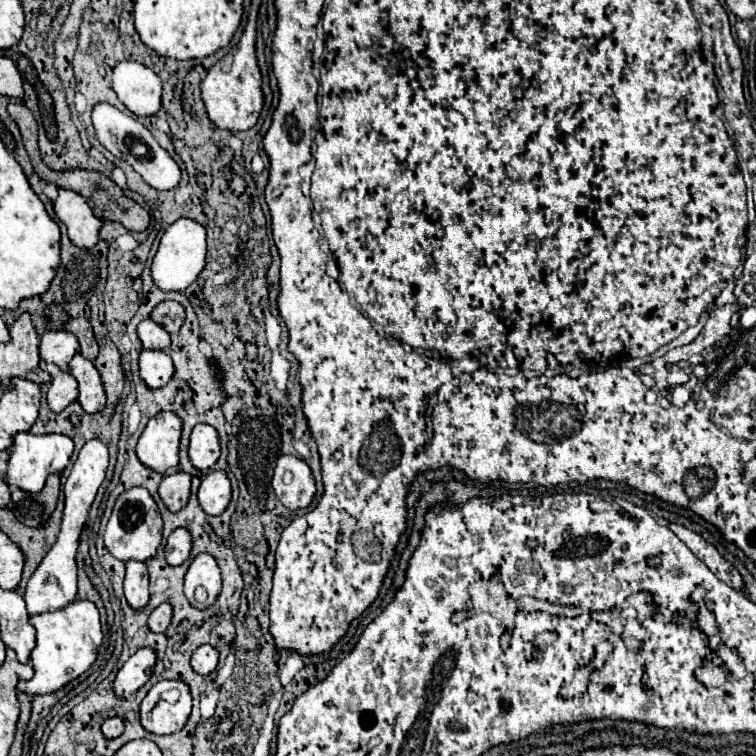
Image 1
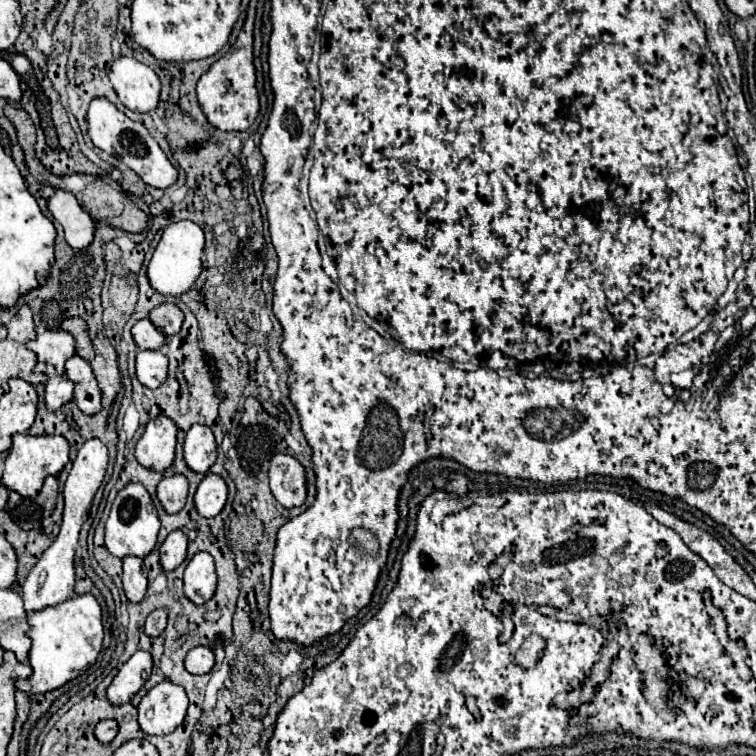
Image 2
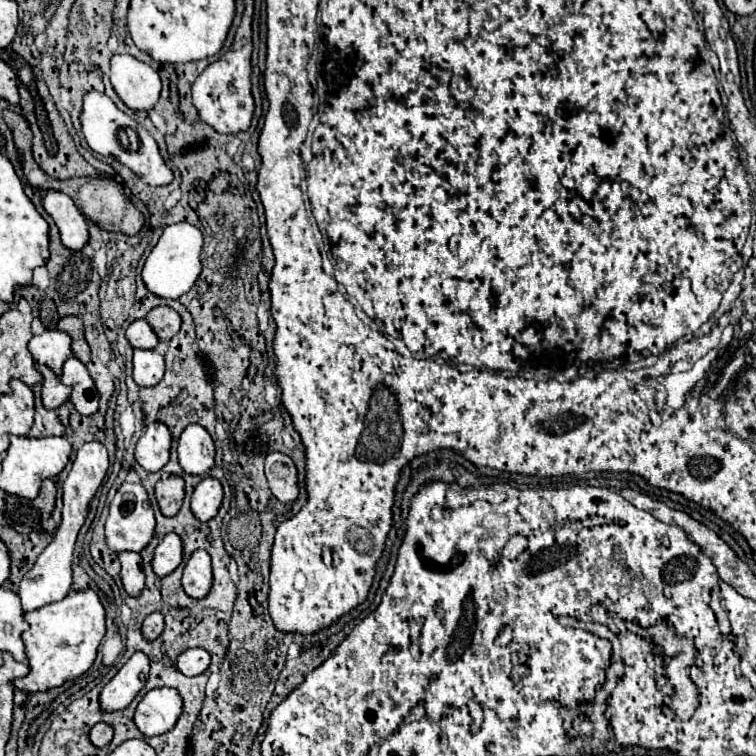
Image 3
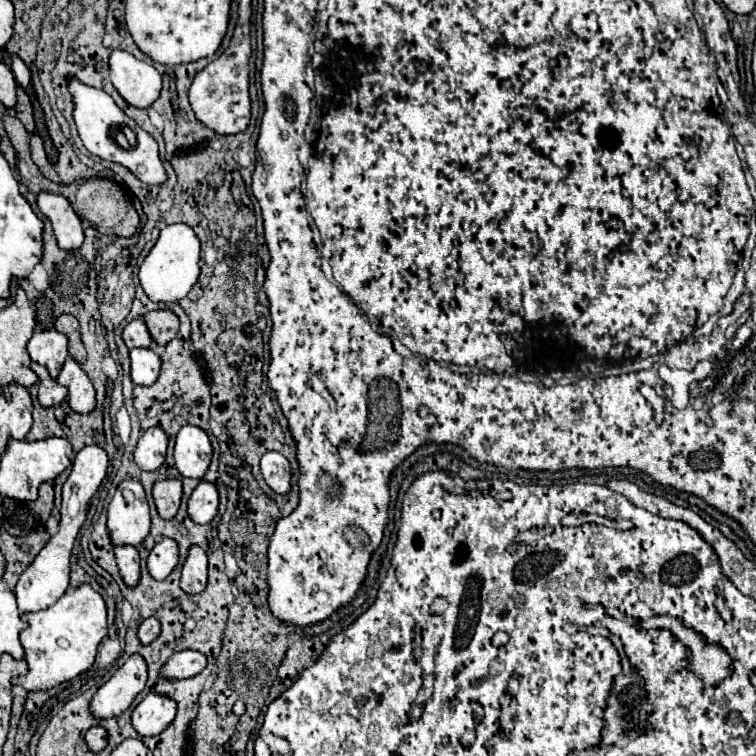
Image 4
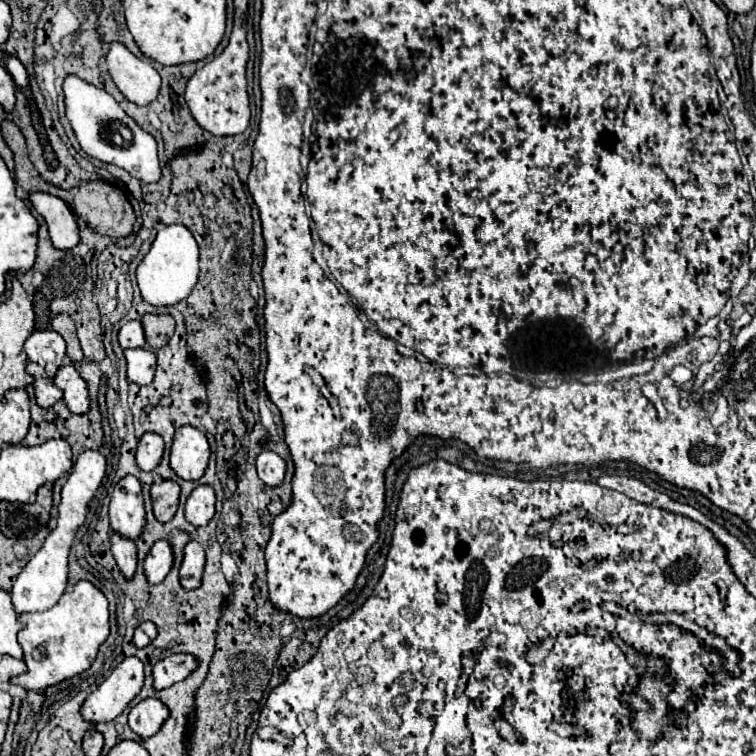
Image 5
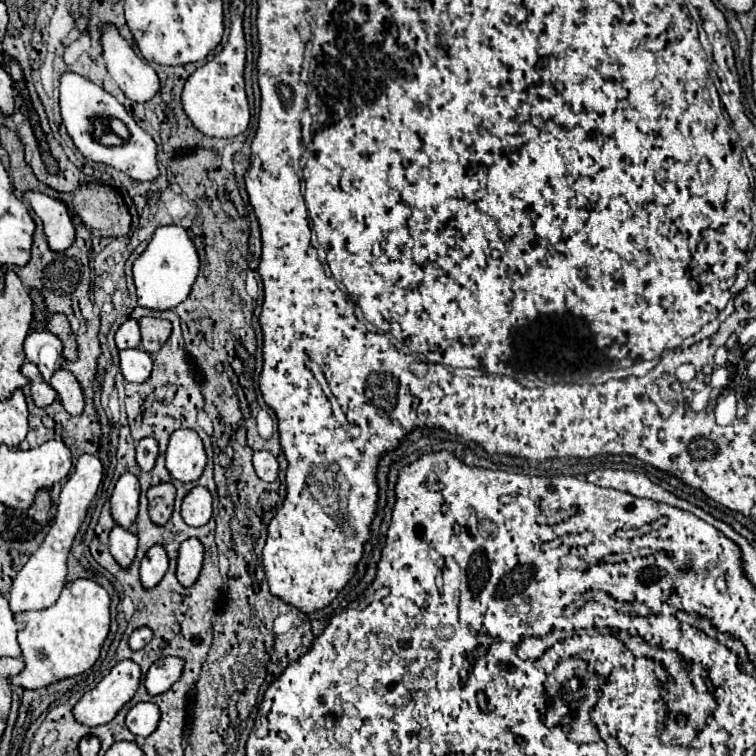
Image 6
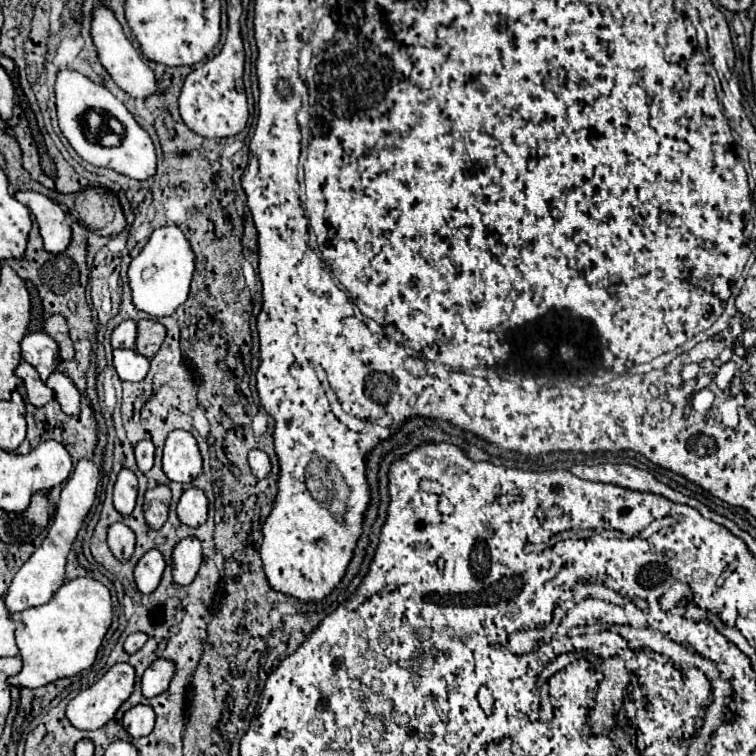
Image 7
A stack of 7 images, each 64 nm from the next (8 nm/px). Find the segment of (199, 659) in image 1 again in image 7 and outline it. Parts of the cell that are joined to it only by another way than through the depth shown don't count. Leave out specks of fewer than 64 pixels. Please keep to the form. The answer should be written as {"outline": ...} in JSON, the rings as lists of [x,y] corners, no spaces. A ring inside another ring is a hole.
{"outline":[[[158,658],[142,676],[142,694],[146,698],[160,696],[162,692],[168,690],[168,684],[172,682],[174,674],[176,674],[176,664],[168,662],[166,658]]]}

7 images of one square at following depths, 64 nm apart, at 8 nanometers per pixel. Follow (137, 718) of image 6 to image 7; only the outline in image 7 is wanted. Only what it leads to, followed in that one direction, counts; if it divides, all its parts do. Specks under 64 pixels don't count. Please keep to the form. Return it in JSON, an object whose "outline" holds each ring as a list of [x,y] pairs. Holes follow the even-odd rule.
{"outline":[[[144,704],[130,708],[122,718],[122,726],[128,730],[128,734],[132,738],[148,736],[152,732],[154,724],[156,724],[156,714],[150,706],[144,706]]]}

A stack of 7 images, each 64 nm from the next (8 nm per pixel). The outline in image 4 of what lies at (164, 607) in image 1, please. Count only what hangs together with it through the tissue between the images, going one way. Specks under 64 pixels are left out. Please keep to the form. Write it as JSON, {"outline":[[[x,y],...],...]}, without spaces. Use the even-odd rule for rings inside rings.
{"outline":[[[146,618],[138,628],[138,638],[142,644],[152,644],[160,634],[160,620],[158,618]]]}

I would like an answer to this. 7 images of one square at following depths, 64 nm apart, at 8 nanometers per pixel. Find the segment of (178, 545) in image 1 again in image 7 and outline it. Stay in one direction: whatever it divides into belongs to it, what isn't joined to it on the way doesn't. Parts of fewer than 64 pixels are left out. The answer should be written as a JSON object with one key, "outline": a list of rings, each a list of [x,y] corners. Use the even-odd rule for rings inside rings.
{"outline":[[[152,548],[148,550],[136,570],[134,570],[134,578],[136,578],[136,584],[138,584],[138,590],[142,594],[150,594],[156,590],[156,586],[160,584],[160,578],[162,578],[162,572],[166,568],[166,562],[164,562],[164,556],[160,554],[160,550]]]}

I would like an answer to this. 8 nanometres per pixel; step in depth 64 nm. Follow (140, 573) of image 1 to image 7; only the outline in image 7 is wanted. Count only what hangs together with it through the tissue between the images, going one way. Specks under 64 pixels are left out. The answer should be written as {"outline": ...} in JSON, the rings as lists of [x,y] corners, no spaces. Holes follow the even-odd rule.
{"outline":[[[116,522],[108,528],[108,546],[120,562],[128,562],[136,548],[136,534],[132,534],[132,530],[126,524]]]}

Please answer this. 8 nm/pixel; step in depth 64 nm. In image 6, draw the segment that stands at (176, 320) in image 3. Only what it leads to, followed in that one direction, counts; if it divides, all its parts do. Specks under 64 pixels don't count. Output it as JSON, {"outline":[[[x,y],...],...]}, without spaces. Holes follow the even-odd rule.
{"outline":[[[144,316],[140,318],[140,330],[142,330],[142,350],[148,354],[156,354],[160,346],[170,338],[172,334],[172,322]]]}

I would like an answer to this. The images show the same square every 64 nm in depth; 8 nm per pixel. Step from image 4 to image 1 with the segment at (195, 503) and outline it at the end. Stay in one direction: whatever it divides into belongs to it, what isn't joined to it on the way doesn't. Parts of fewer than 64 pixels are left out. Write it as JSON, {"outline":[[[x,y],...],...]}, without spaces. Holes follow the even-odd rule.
{"outline":[[[208,472],[200,484],[198,500],[206,514],[218,516],[226,510],[232,498],[232,484],[226,472]]]}

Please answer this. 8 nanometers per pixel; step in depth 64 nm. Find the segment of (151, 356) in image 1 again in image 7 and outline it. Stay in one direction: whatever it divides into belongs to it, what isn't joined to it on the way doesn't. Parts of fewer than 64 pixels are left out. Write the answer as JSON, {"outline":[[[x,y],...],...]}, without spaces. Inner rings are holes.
{"outline":[[[114,350],[114,368],[120,380],[140,382],[148,374],[148,358],[136,354],[136,350]]]}

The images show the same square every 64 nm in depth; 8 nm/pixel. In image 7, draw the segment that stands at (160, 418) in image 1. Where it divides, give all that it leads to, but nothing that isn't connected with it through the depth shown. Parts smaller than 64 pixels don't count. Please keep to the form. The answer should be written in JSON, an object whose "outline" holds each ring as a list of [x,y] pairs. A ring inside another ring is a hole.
{"outline":[[[142,440],[136,444],[136,462],[138,462],[138,468],[142,472],[148,472],[154,464],[154,444],[148,442],[148,440]]]}

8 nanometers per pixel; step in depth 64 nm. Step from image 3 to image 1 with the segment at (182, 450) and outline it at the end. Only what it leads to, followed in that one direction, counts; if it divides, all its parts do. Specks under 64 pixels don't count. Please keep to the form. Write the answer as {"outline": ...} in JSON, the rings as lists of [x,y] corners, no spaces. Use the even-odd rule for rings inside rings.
{"outline":[[[196,424],[190,436],[190,448],[188,448],[190,462],[198,470],[208,470],[216,464],[220,458],[220,440],[218,432],[210,424]]]}

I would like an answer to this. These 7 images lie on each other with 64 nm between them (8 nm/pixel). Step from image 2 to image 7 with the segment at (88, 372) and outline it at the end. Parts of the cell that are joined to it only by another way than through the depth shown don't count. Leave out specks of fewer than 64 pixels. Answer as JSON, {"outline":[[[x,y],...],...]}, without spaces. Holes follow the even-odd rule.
{"outline":[[[58,370],[52,372],[50,378],[46,380],[46,386],[54,390],[54,396],[66,414],[70,414],[70,416],[80,414],[80,392],[76,390],[76,386],[68,378],[68,374],[58,372]]]}

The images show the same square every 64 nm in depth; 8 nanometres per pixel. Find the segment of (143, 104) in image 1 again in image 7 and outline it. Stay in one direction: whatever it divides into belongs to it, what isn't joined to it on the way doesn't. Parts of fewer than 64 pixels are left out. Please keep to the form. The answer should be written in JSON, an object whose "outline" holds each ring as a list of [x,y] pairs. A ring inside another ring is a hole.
{"outline":[[[98,6],[94,10],[94,20],[92,20],[92,38],[94,38],[94,44],[96,44],[96,52],[98,52],[98,58],[102,62],[102,66],[108,70],[108,74],[112,76],[112,80],[126,92],[130,94],[132,98],[136,100],[144,100],[148,96],[152,96],[156,92],[156,76],[152,72],[152,68],[140,58],[140,54],[136,52],[136,48],[130,44],[130,40],[124,36],[122,32],[122,26],[118,24],[118,20],[114,18],[114,14],[104,8],[104,6]]]}

